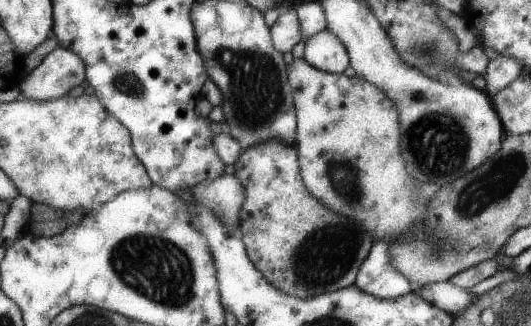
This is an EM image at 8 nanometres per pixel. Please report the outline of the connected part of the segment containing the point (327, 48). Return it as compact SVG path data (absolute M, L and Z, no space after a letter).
M326 28L305 41L302 61L326 73L342 74L349 67L344 45Z

